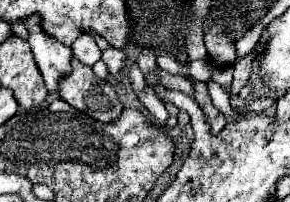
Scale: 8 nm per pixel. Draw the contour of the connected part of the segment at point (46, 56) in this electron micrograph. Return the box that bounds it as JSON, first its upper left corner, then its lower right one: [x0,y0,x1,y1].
[24,16,72,92]

